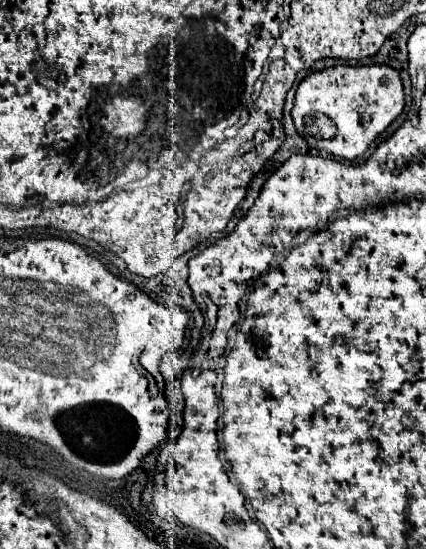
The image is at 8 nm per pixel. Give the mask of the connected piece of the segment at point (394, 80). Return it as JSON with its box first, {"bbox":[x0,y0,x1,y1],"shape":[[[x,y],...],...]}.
{"bbox":[291,65,405,159],"shape":[[[335,65],[311,71],[297,87],[291,117],[297,133],[317,151],[355,159],[403,111],[405,93],[399,71],[389,65]]]}

